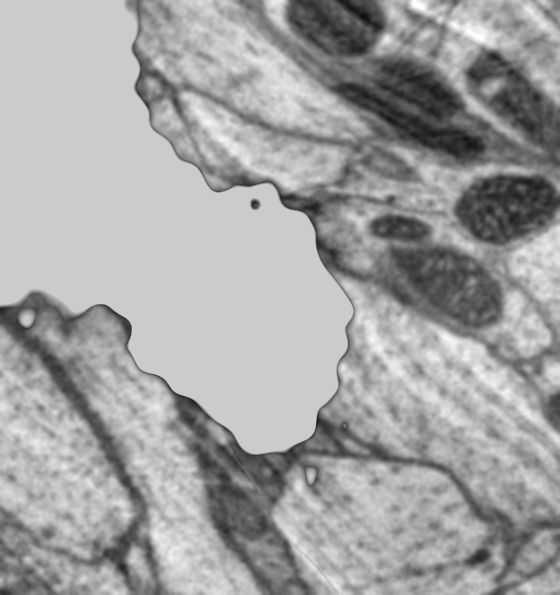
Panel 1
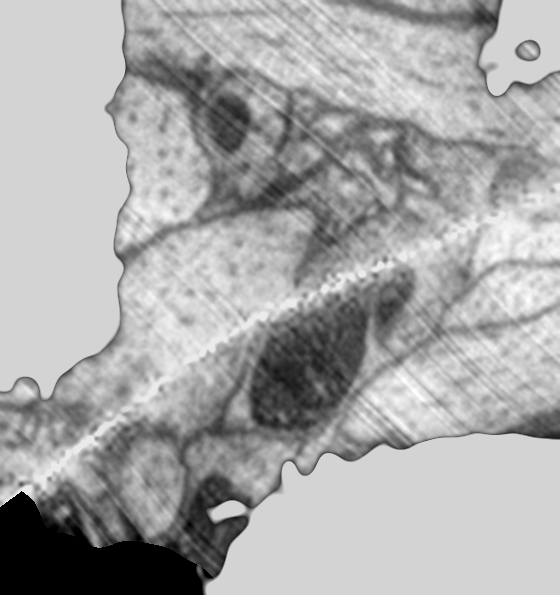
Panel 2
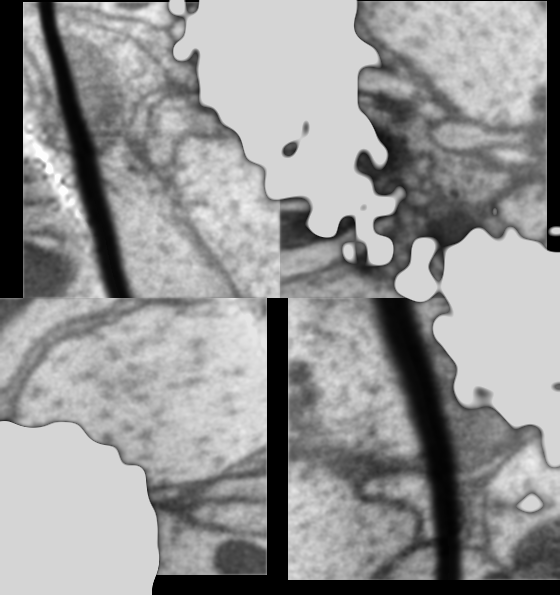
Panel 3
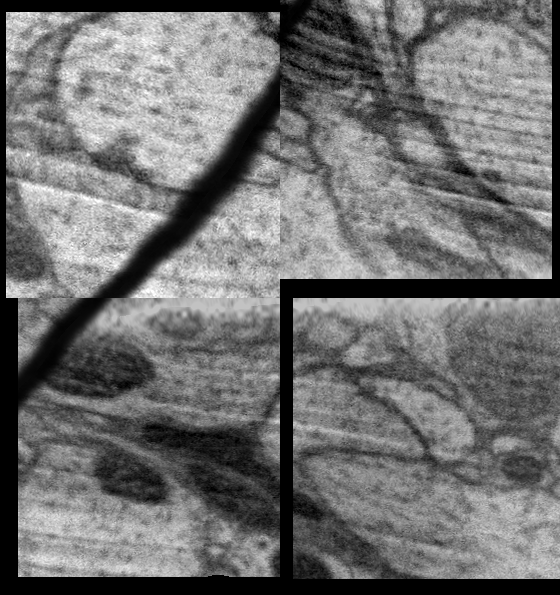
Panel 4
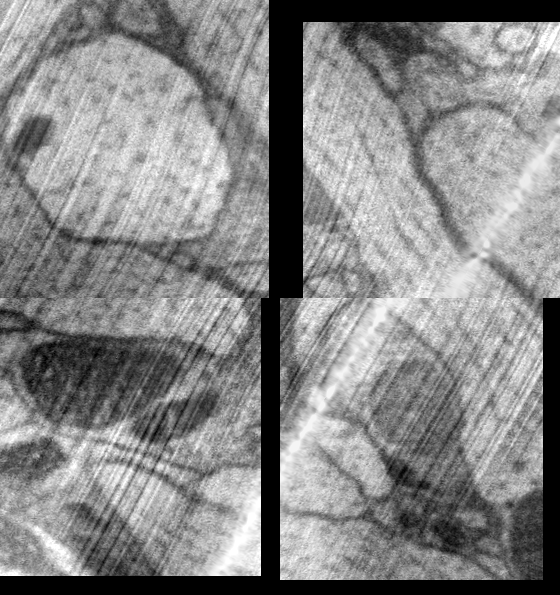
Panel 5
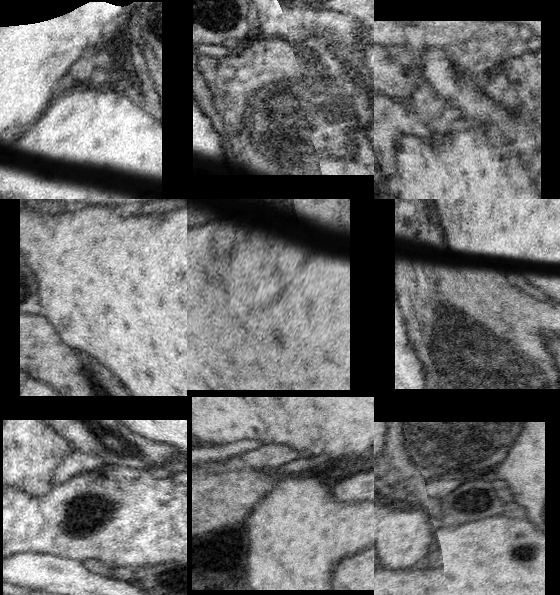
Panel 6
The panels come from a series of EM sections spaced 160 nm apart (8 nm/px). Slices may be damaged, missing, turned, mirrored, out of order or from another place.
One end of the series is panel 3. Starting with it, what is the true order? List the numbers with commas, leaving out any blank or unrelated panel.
3, 6, 4, 1, 5, 2

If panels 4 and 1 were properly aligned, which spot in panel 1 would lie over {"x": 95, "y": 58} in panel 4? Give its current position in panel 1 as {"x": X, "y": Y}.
{"x": 489, "y": 558}

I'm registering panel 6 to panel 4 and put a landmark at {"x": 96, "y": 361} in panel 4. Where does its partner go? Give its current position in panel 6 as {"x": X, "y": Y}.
{"x": 91, "y": 507}

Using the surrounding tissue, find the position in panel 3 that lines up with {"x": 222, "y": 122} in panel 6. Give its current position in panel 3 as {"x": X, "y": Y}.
{"x": 41, "y": 60}

